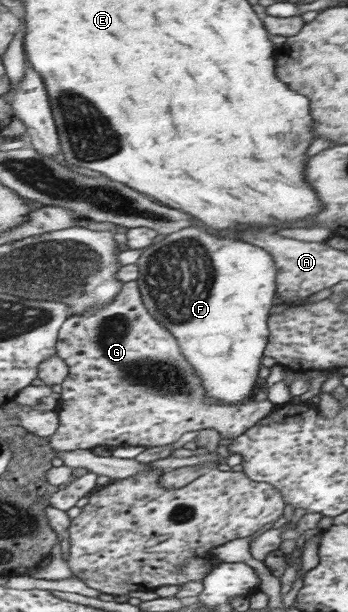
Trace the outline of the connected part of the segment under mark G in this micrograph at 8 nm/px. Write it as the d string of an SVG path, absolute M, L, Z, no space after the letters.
M138 281L127 282L118 298L114 302L101 308L92 308L90 311L85 311L84 315L73 315L64 323L63 330L59 335L59 342L57 345L57 354L69 364L68 377L62 383L61 403L58 408L58 415L60 418L60 427L58 431L50 437L50 445L54 451L74 451L74 449L94 449L98 445L103 445L107 448L115 449L118 447L133 447L136 445L142 445L147 447L156 447L160 445L170 445L180 441L180 437L188 431L200 431L200 429L213 428L220 437L228 439L236 439L243 433L246 433L247 429L254 427L261 419L264 419L270 414L275 405L272 401L249 401L246 404L240 405L214 405L206 401L206 389L202 385L202 379L200 375L196 373L196 369L190 365L188 358L184 355L182 349L180 349L180 343L178 339L168 331L166 327L159 320L156 320L151 315L151 311L146 307L143 299L143 293L140 291L140 285Z

